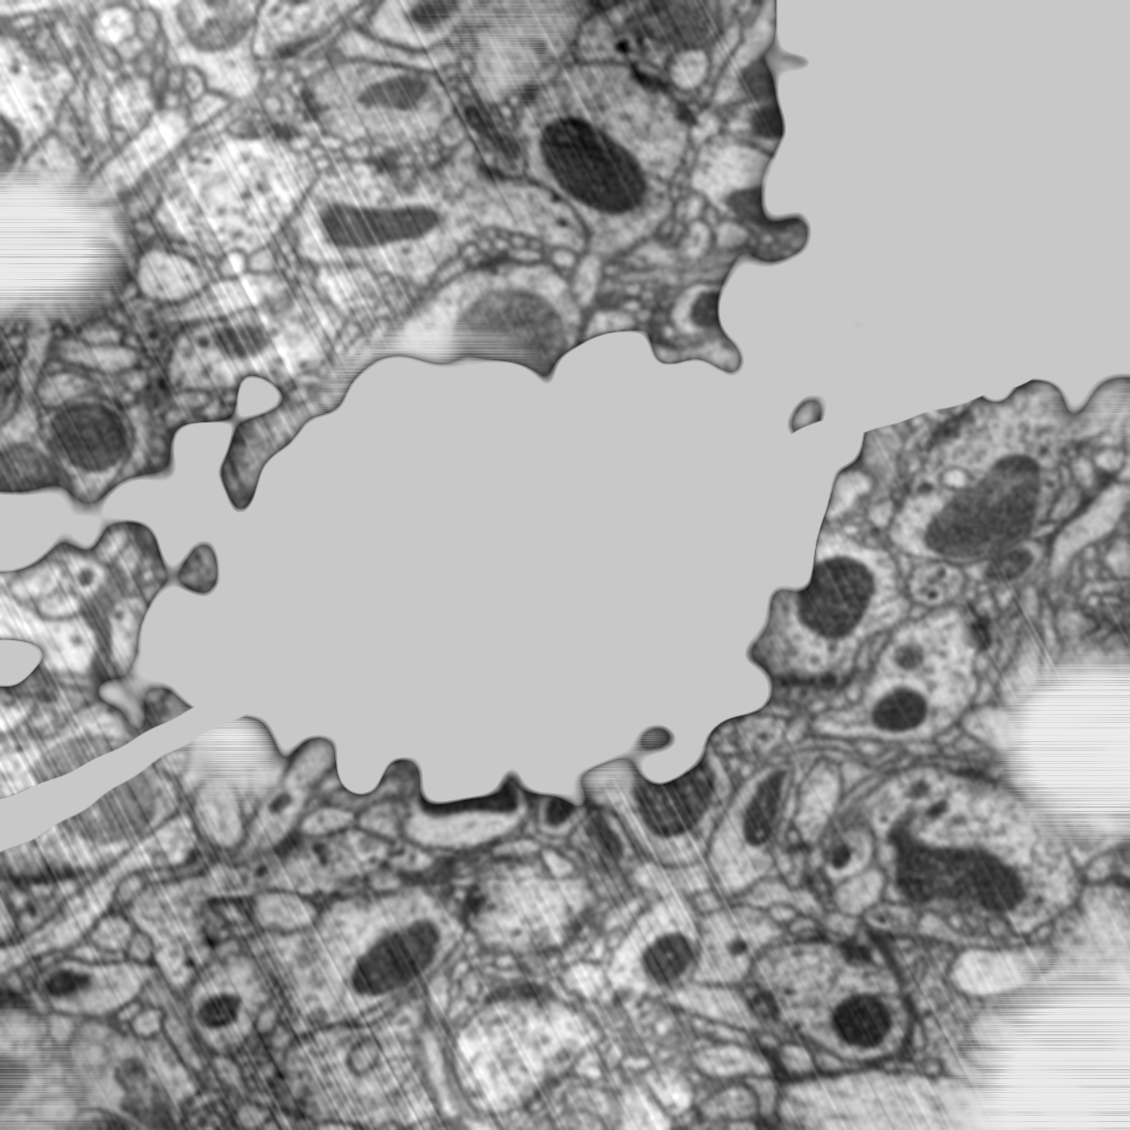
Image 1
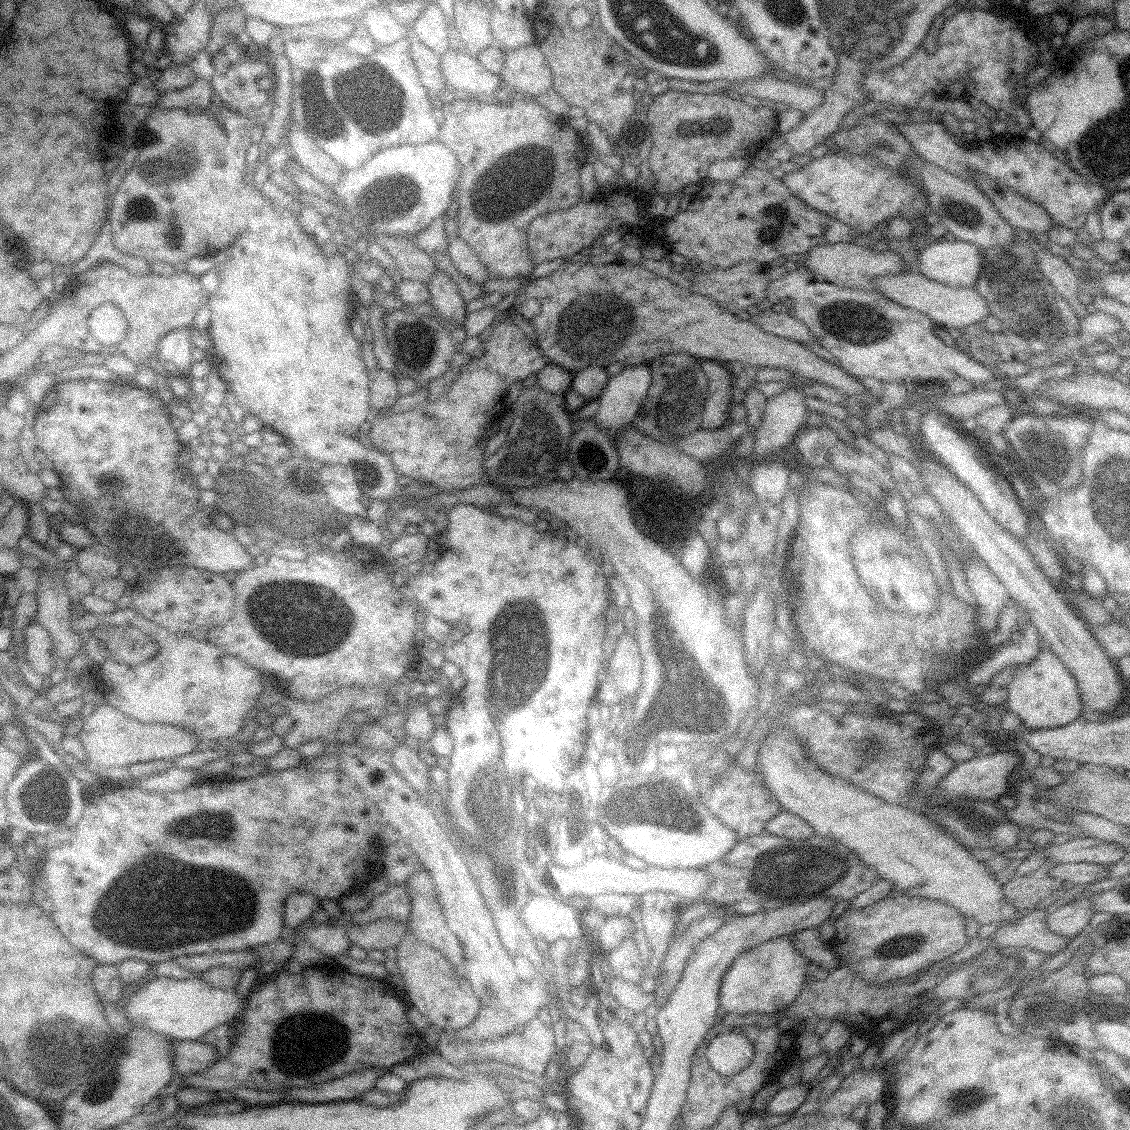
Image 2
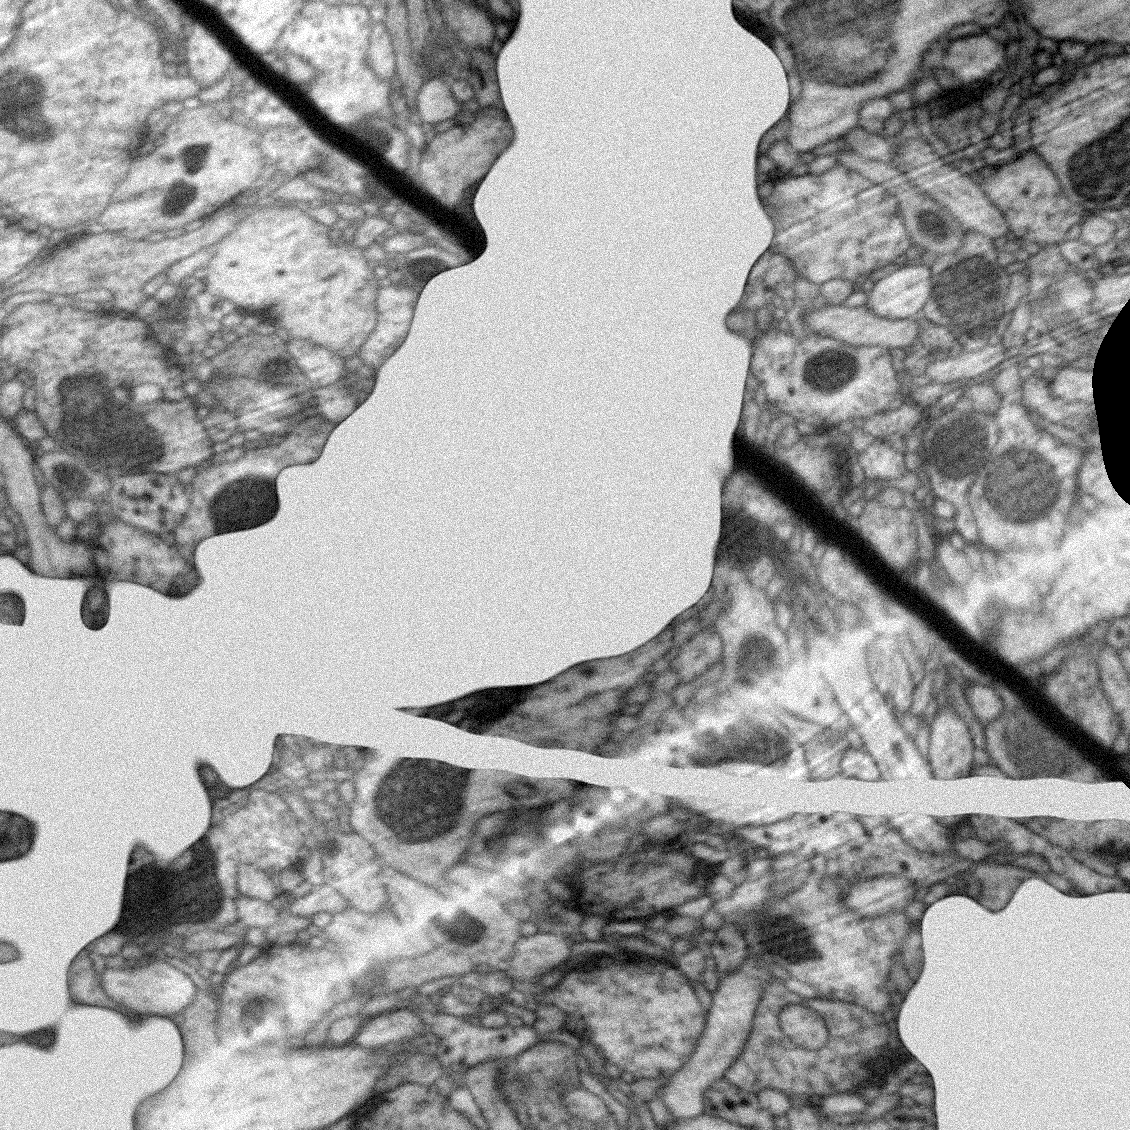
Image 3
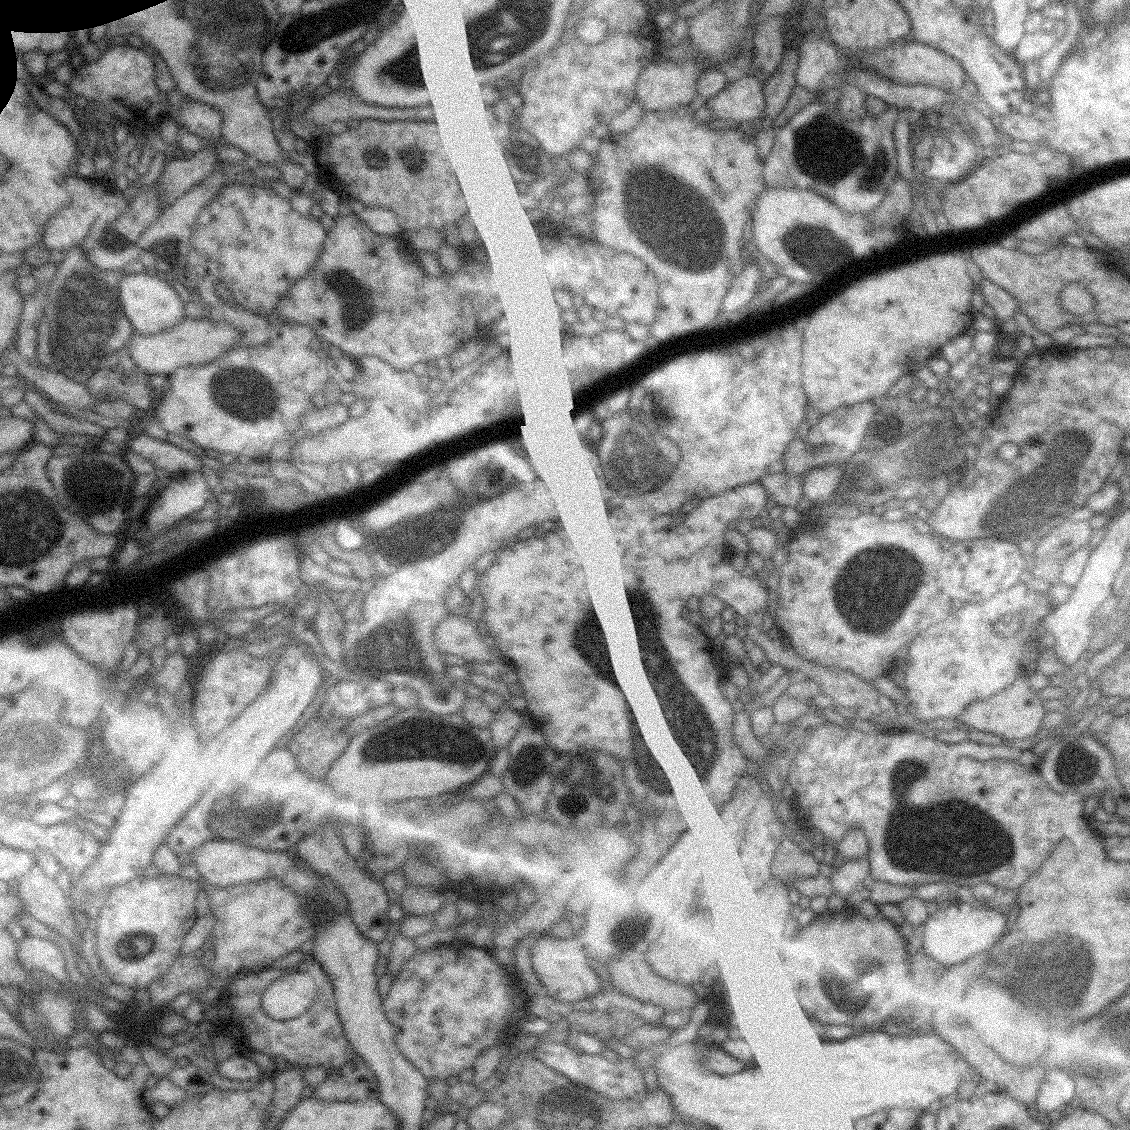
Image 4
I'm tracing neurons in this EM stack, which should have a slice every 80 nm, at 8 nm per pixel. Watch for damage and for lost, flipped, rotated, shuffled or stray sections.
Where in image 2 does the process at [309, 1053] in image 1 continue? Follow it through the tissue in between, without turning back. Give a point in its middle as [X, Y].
[706, 1100]

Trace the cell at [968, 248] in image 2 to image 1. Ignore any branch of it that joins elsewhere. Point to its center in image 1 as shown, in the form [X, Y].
[165, 277]

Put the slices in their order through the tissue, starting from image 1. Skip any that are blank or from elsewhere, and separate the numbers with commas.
1, 3, 4, 2

